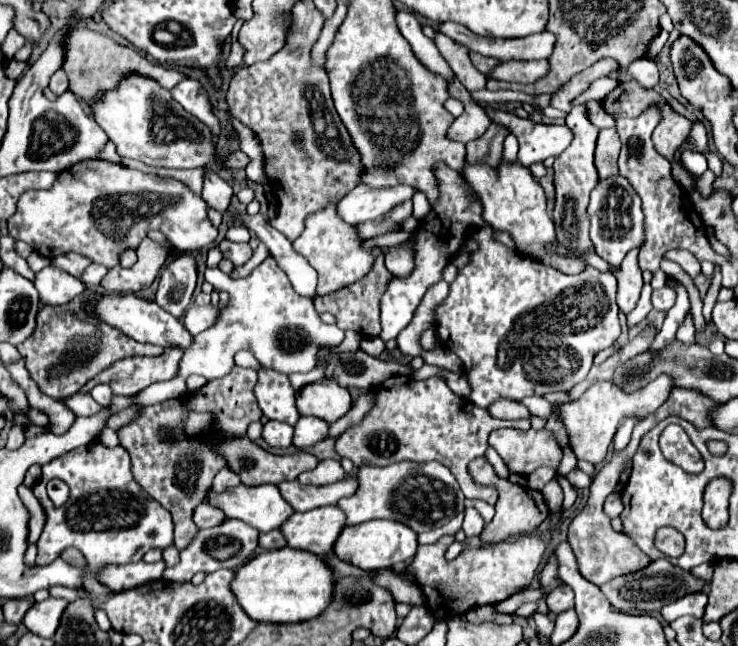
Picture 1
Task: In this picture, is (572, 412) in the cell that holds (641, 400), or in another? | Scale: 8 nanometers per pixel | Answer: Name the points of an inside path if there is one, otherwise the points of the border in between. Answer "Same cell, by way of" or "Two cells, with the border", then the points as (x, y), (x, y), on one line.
Same cell, by way of (606, 412)

